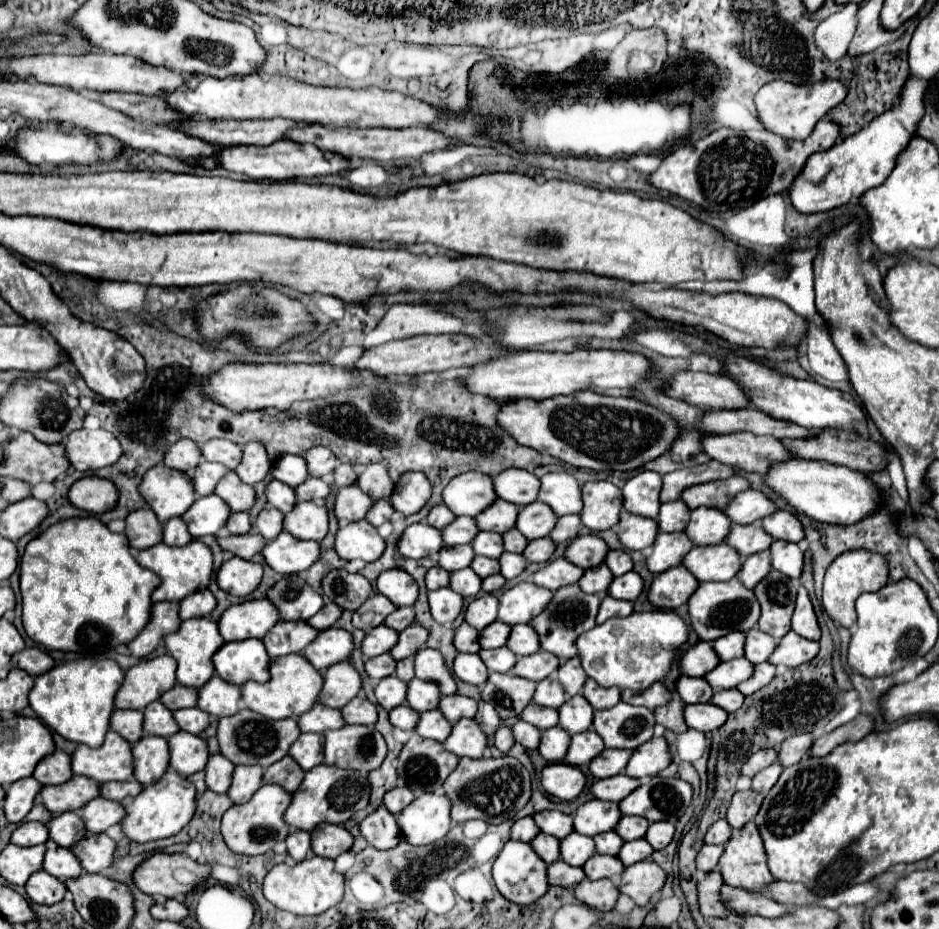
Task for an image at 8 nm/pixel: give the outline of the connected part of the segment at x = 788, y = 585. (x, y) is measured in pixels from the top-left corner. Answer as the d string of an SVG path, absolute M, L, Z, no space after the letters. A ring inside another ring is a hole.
M773 570L765 580L755 586L755 594L761 604L761 618L757 626L773 638L781 640L781 636L791 630L797 580L785 578L785 574Z

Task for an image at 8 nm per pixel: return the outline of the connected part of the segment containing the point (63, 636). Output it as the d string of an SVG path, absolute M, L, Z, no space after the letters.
M69 518L61 520L39 538L27 544L21 558L21 594L23 594L23 628L29 638L49 650L77 652L81 656L103 656L119 644L131 642L151 620L151 594L161 578L139 566L131 554L125 534L111 532L101 520Z

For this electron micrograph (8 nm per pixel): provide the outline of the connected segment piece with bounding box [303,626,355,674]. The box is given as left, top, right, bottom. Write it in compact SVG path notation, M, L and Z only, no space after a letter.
M327 628L321 632L321 638L309 646L309 650L303 650L303 656L323 674L329 666L349 660L351 652L355 648L353 636L343 628Z

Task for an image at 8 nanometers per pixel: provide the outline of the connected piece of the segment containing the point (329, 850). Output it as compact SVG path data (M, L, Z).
M325 824L311 832L311 850L321 858L337 858L339 854L351 850L353 840L355 838L343 826Z

